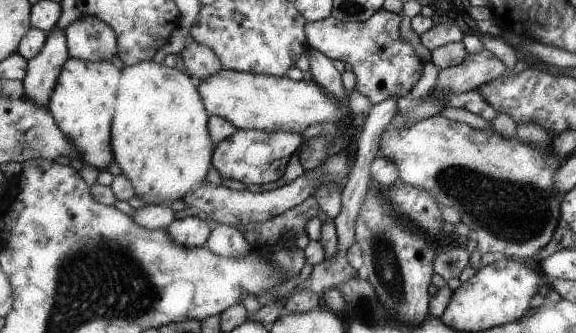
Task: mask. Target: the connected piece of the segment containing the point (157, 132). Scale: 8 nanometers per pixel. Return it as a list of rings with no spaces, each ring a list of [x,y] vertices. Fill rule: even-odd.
[[[156,60],[138,62],[133,66],[125,66],[122,71],[122,79],[117,95],[117,109],[113,119],[113,150],[115,153],[115,162],[119,165],[122,173],[132,181],[138,193],[137,197],[142,199],[144,203],[168,205],[174,203],[174,201],[178,201],[178,199],[184,200],[188,194],[197,190],[206,182],[206,177],[208,177],[208,173],[210,173],[210,169],[213,167],[213,157],[216,148],[209,128],[211,115],[206,109],[201,93],[198,91],[199,83],[187,71],[180,70],[179,66],[170,68],[163,63],[156,62]]]

